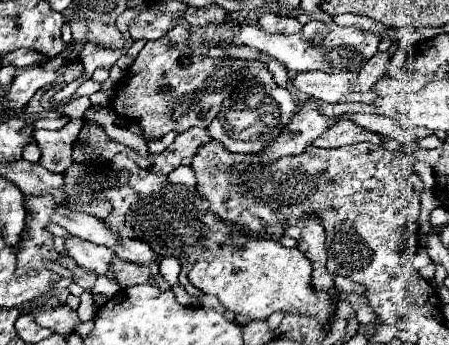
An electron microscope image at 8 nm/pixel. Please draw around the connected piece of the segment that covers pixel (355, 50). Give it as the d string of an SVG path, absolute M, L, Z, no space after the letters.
M310 20L302 32L284 36L284 34L266 34L260 30L260 26L254 24L242 24L238 26L238 36L230 44L238 46L250 46L258 52L264 52L278 62L282 62L292 72L308 72L308 70L320 70L328 74L336 72L358 72L378 50L380 36L372 32L362 32L358 28L340 28L334 22L320 22Z

